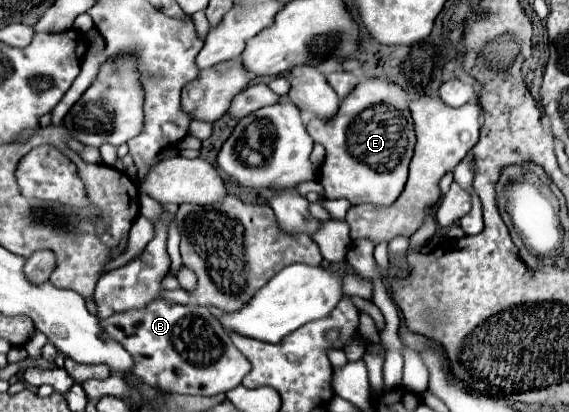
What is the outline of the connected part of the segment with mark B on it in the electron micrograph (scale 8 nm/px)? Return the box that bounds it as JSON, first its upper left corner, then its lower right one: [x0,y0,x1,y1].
[101,300,251,396]

